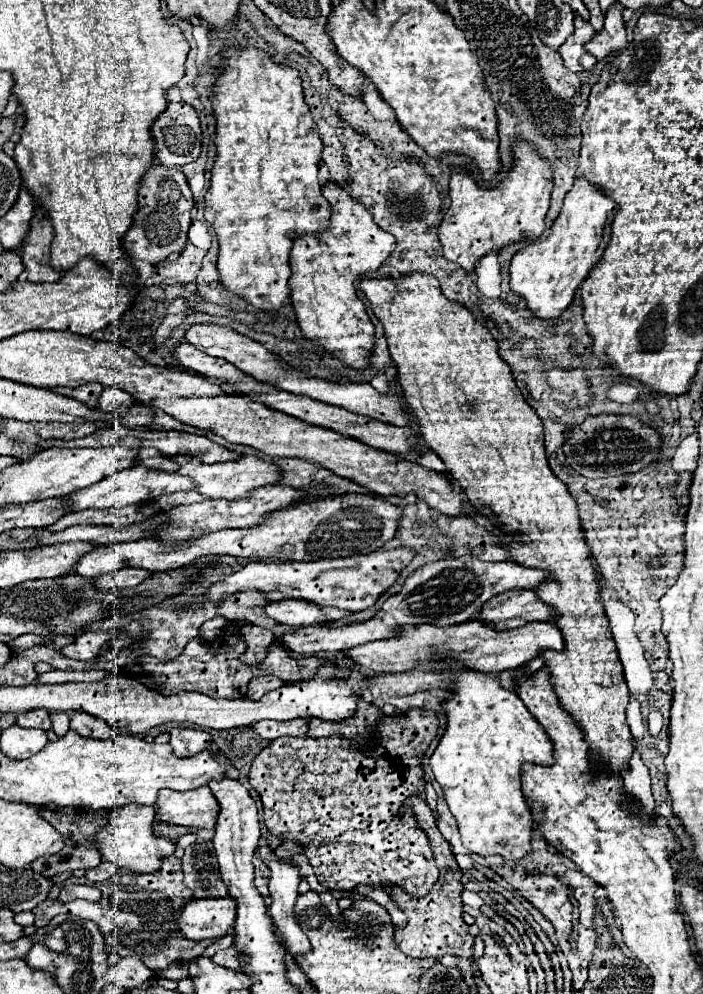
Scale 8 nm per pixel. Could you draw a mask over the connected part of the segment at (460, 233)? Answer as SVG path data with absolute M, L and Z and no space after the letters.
M529 141L511 145L513 167L503 181L491 189L483 189L463 167L451 169L449 195L451 207L439 227L439 239L445 259L459 263L465 271L473 271L475 263L491 249L503 249L521 239L535 241L545 229L545 215L551 201L553 169L551 163Z

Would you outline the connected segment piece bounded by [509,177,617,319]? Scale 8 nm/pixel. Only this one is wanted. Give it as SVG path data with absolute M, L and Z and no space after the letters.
M577 177L571 191L565 195L561 213L551 225L545 241L531 243L519 249L511 259L511 289L527 299L527 307L541 319L557 319L573 301L579 283L589 275L591 267L601 259L609 237L611 219L617 205L603 189Z

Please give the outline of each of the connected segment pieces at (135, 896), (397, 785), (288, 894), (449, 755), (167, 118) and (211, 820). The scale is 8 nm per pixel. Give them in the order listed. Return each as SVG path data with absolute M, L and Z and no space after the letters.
M169 855L169 857L165 857L165 859L161 859L161 867L159 867L159 871L155 871L155 873L147 873L147 875L139 875L139 873L133 873L133 871L129 871L129 869L119 869L115 875L113 875L113 879L109 879L109 881L127 881L125 885L115 885L113 887L113 891L109 891L109 895L103 895L99 901L87 901L75 899L73 901L63 903L66 906L66 912L61 913L61 901L57 899L59 897L59 891L61 891L61 885L59 887L55 887L53 891L51 891L51 895L43 901L43 903L39 903L39 907L35 907L35 911L33 911L33 915L35 915L35 927L45 927L55 915L60 914L70 914L75 917L79 917L85 920L95 921L97 925L99 925L99 929L101 929L101 933L103 933L103 937L105 937L105 947L107 947L107 951L115 951L119 957L129 957L129 955L133 955L133 957L139 957L151 971L155 971L155 973L161 973L163 969L167 969L171 963L177 963L177 961L193 961L193 959L197 959L203 951L205 951L205 947L209 945L209 941L203 941L203 943L195 943L195 941L189 941L189 939L183 939L183 935L181 935L181 931L179 931L179 925L177 925L177 915L179 915L179 911L183 911L183 907L189 903L189 899L191 899L191 889L187 889L185 887L185 883L183 883L183 873L181 873L181 861L175 857L175 855Z
M411 709L409 713L401 713L397 717L383 717L375 727L373 745L359 751L353 749L351 739L341 735L319 739L285 735L271 741L255 757L249 781L263 801L267 829L277 837L303 839L305 855L319 883L327 889L351 891L359 885L395 885L403 887L413 897L425 897L435 885L439 869L425 831L419 829L413 813L401 815L401 807L409 797L425 793L421 759L425 757L437 731L439 719L435 711Z
M267 857L263 859L263 863L269 867L271 875L269 875L269 891L271 891L271 919L277 925L279 933L283 935L285 943L287 943L287 953L289 955L301 955L307 953L309 947L309 939L307 935L301 931L301 927L295 921L293 915L293 907L295 907L295 899L297 899L297 887L301 881L301 873L297 867L297 861L289 859L289 857Z
M441 661L441 667L439 675L453 679L453 693L457 693L457 697L443 703L447 711L447 729L429 759L429 767L443 789L443 797L453 817L457 819L465 849L483 857L501 855L507 861L519 861L531 853L531 837L535 829L531 807L521 791L521 765L553 765L553 743L537 719L527 711L519 695L499 687L497 679L475 673L455 661Z
M169 103L153 121L155 161L165 167L179 167L195 161L201 153L201 127L195 109L187 103Z
M199 787L187 793L163 789L159 791L155 807L157 819L161 823L199 829L213 829L219 813L219 805L215 803L215 797L209 793L209 787Z

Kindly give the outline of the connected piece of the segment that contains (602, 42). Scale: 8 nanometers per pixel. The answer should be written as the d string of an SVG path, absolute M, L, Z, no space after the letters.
M615 3L613 7L607 9L603 31L595 33L591 37L591 41L587 41L587 45L585 45L587 53L595 55L597 59L603 59L611 51L623 49L627 45L625 25L623 25L623 19L621 19L621 11L623 11L621 3Z

